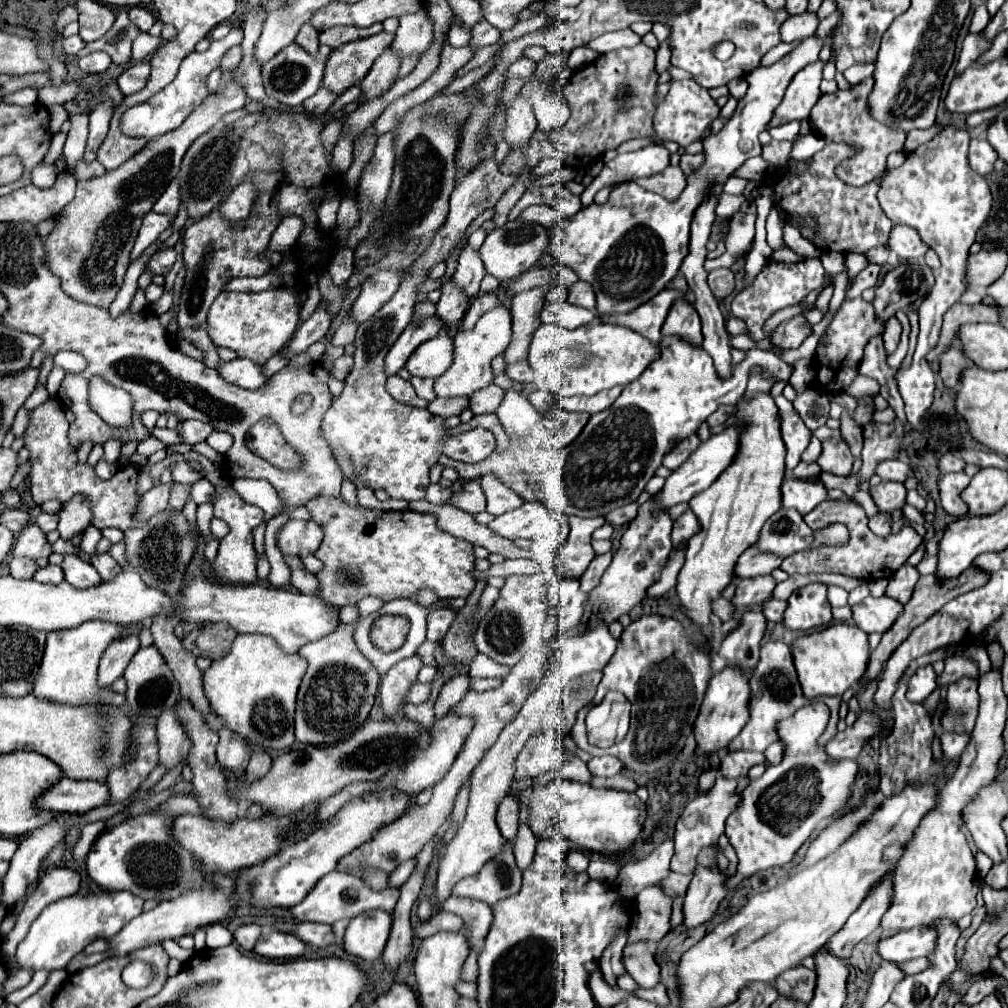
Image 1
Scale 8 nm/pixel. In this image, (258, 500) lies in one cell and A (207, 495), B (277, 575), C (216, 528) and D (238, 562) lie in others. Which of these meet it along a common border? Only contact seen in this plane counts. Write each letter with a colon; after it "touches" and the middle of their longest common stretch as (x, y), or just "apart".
A: apart
B: touches (275, 516)
C: apart
D: touches (247, 501)

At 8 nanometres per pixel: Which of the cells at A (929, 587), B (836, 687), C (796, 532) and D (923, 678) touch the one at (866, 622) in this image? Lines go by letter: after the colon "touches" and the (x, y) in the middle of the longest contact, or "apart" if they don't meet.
A: touches (895, 620)
B: touches (860, 629)
C: apart
D: apart

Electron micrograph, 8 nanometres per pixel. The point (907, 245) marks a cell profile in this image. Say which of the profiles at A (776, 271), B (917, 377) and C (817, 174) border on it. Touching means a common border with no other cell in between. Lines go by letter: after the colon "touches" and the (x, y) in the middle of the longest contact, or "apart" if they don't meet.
A: apart
B: touches (914, 230)
C: touches (888, 236)

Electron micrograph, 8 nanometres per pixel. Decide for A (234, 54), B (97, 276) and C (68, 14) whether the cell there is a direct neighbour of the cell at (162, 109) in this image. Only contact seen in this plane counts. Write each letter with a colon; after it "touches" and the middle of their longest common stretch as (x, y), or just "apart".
A: touches (226, 51)
B: touches (183, 121)
C: apart

